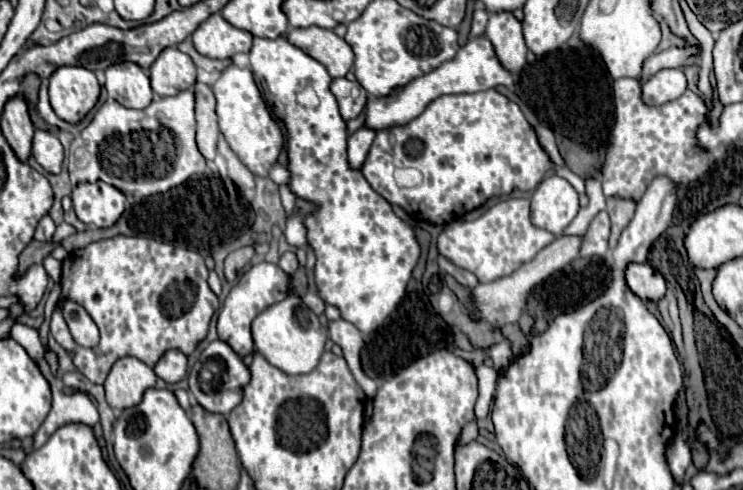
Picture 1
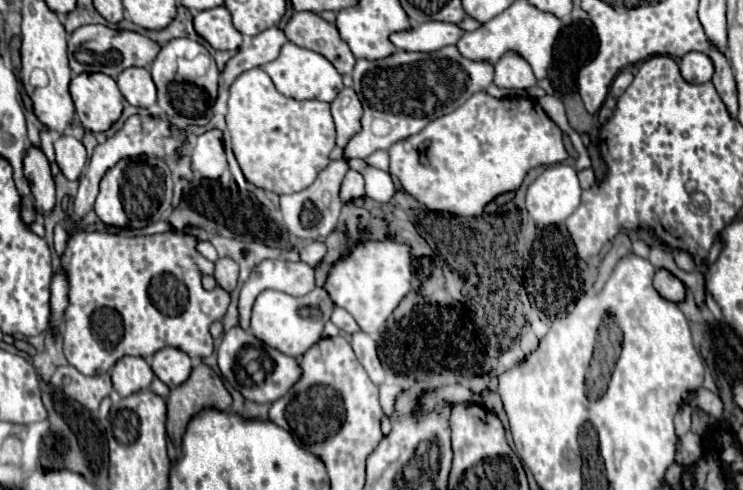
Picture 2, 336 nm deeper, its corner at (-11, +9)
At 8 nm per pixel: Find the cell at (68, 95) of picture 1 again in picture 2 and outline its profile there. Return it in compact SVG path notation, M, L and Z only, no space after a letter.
M82 73L70 83L76 115L92 133L108 131L122 115L122 93L104 73Z

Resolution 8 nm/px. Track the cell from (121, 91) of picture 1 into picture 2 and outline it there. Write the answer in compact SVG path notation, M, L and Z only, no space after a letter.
M130 67L118 75L118 87L126 101L136 107L152 107L156 103L156 87L146 69Z

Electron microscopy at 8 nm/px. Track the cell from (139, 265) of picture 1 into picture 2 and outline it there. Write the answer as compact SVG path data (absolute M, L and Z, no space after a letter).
M98 231L74 233L62 255L62 267L66 269L70 283L70 305L61 323L63 352L68 363L84 375L98 375L110 371L124 355L150 359L164 347L176 347L188 353L194 361L212 355L214 341L210 325L224 317L230 295L220 287L212 291L202 287L202 277L214 273L214 263L202 257L194 245L194 237L180 235L176 231L146 237L108 235Z

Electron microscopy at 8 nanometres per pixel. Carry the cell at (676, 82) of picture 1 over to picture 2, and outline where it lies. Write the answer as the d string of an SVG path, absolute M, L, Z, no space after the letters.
M692 51L680 59L680 71L688 83L706 83L714 75L714 63L706 53Z

